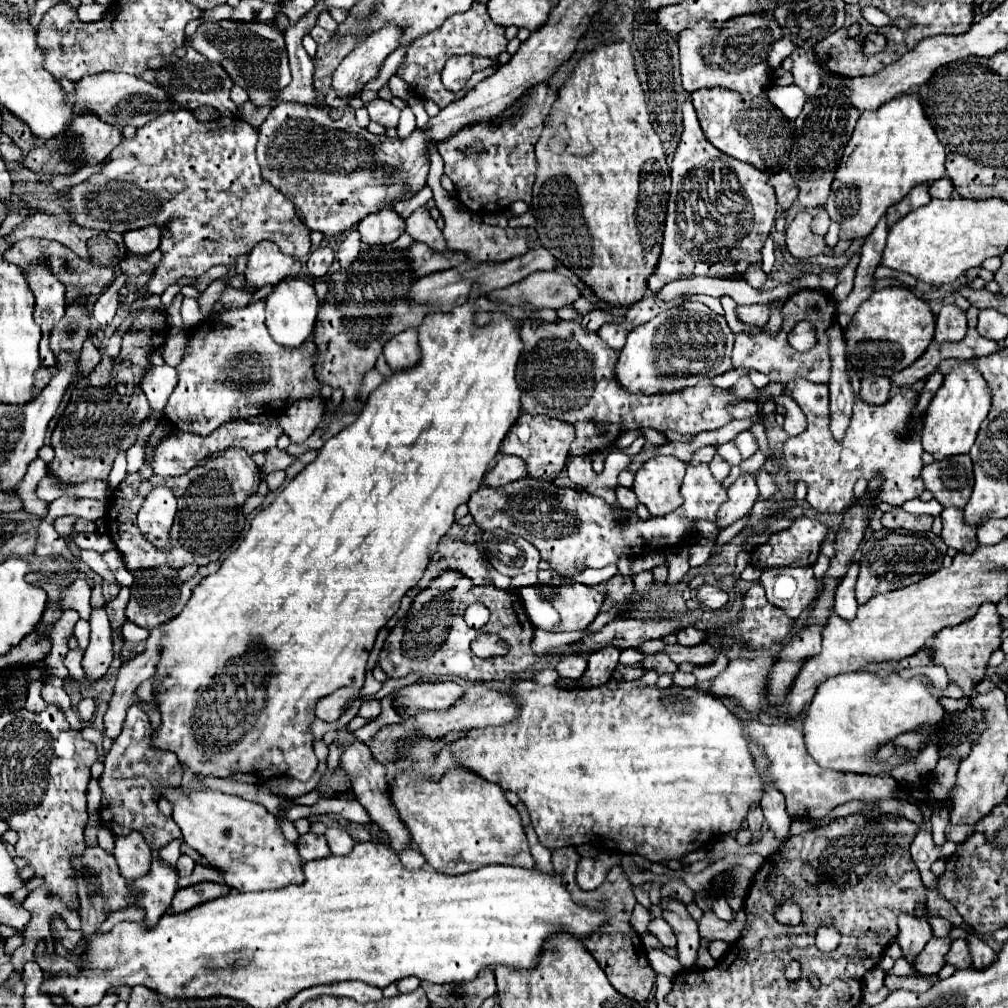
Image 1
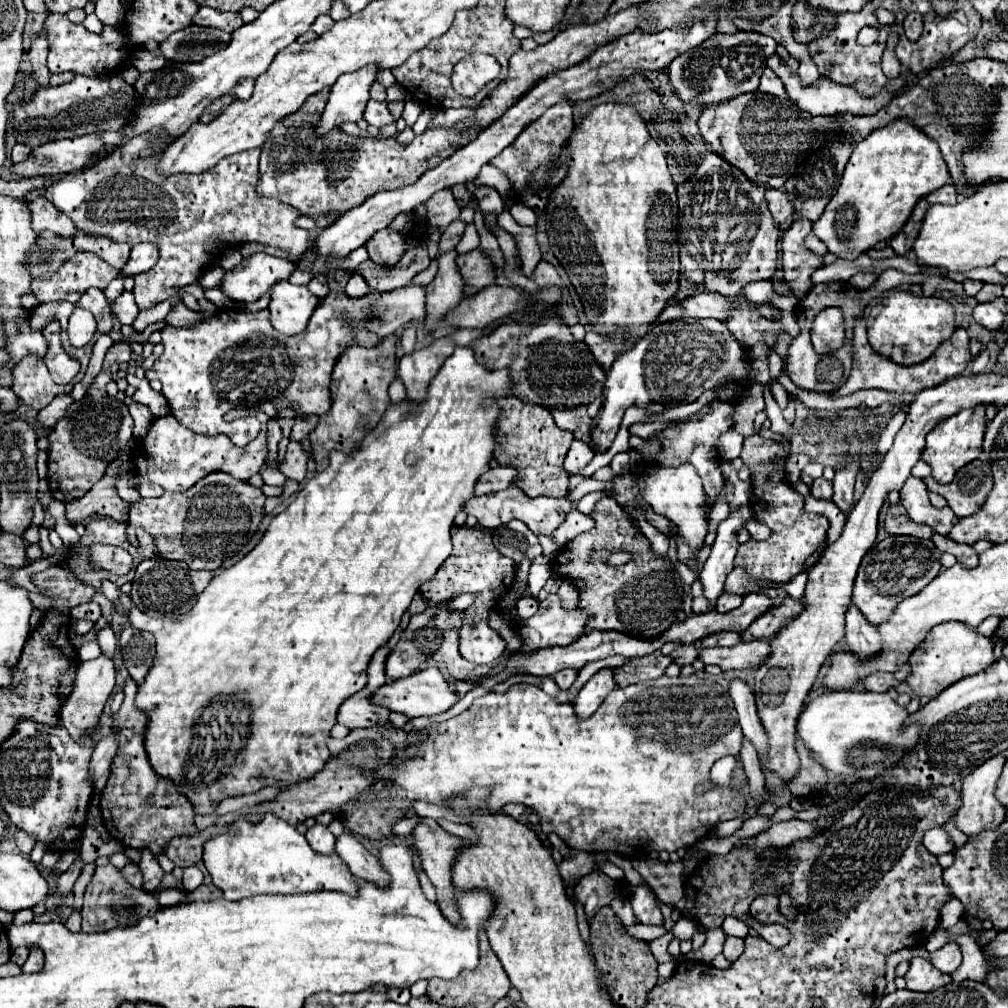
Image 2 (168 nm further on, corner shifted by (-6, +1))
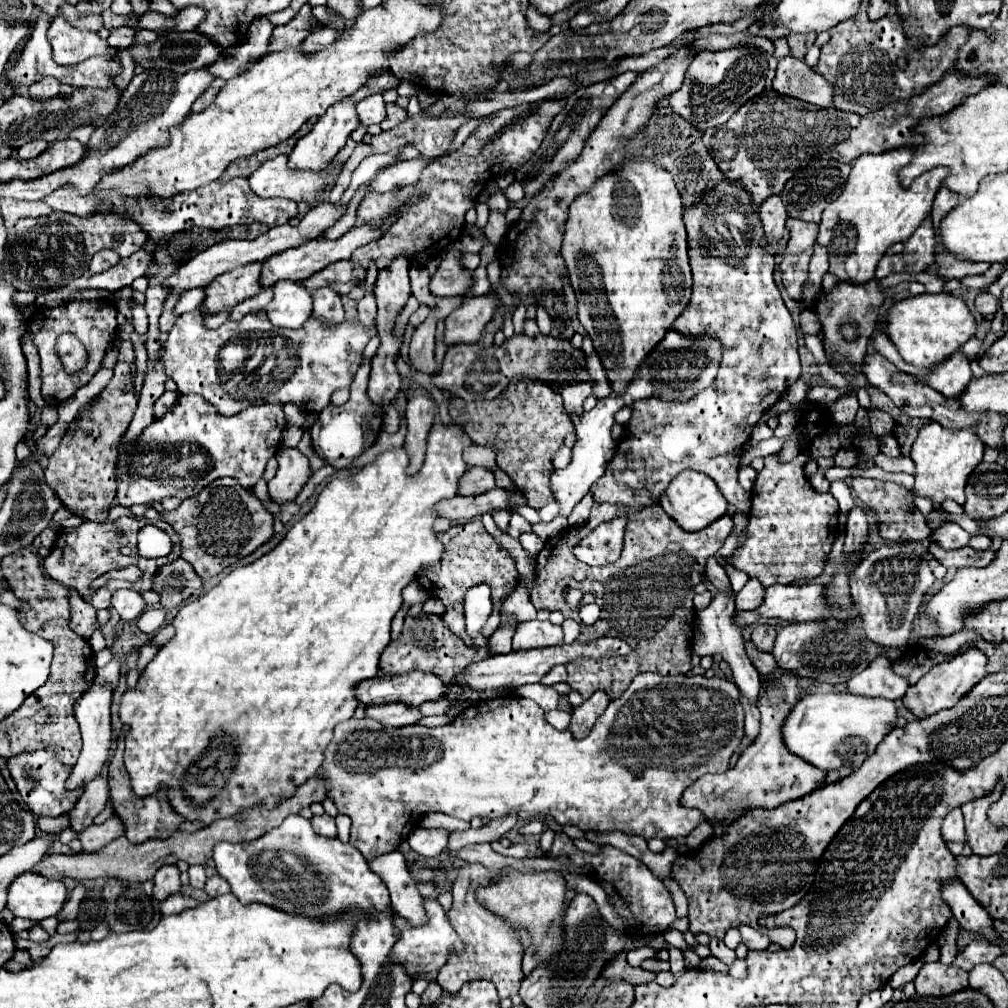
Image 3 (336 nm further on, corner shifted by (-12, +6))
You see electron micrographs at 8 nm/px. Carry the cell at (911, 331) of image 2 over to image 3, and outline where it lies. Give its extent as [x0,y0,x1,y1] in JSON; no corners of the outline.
[885,293,975,367]

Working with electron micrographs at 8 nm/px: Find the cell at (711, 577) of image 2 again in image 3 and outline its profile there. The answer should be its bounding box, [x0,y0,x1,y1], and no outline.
[693,591,761,703]

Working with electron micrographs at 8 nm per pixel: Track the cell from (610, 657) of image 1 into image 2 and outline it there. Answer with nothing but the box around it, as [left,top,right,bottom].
[575,668,615,718]

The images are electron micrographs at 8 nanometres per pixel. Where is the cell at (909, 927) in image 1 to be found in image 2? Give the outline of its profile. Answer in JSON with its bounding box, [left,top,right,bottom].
[905,956,951,992]

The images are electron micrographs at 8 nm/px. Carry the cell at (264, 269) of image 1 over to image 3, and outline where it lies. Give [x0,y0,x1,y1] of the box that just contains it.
[201,263,263,315]

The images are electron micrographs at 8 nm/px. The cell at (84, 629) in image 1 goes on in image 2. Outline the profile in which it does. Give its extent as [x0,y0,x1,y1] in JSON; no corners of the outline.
[79,640,101,660]

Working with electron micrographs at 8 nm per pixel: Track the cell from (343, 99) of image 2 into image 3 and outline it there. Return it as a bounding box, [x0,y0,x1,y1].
[289,97,361,171]

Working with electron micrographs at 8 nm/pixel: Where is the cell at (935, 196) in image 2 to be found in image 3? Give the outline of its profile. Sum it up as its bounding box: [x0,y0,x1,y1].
[931,187,959,231]

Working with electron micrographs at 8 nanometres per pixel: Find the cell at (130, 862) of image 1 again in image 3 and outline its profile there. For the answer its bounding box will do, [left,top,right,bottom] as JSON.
[153,867,181,901]

